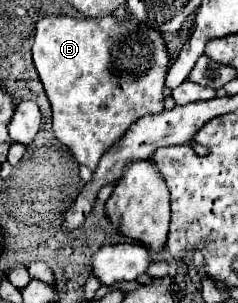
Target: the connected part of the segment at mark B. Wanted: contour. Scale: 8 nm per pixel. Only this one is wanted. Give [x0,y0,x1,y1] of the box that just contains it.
[32,17,170,171]

